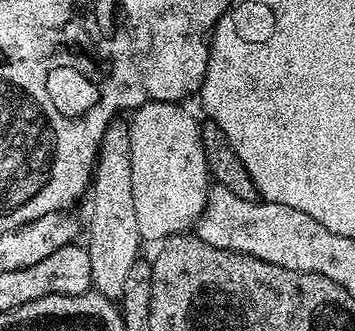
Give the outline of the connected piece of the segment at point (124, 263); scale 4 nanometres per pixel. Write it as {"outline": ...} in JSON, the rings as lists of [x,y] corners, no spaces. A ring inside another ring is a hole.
{"outline":[[[114,120],[103,130],[88,198],[87,249],[91,256],[92,289],[105,298],[117,300],[123,292],[128,269],[139,260],[137,249],[143,246],[139,220],[135,220],[135,196],[131,193],[131,140],[128,121]]]}

